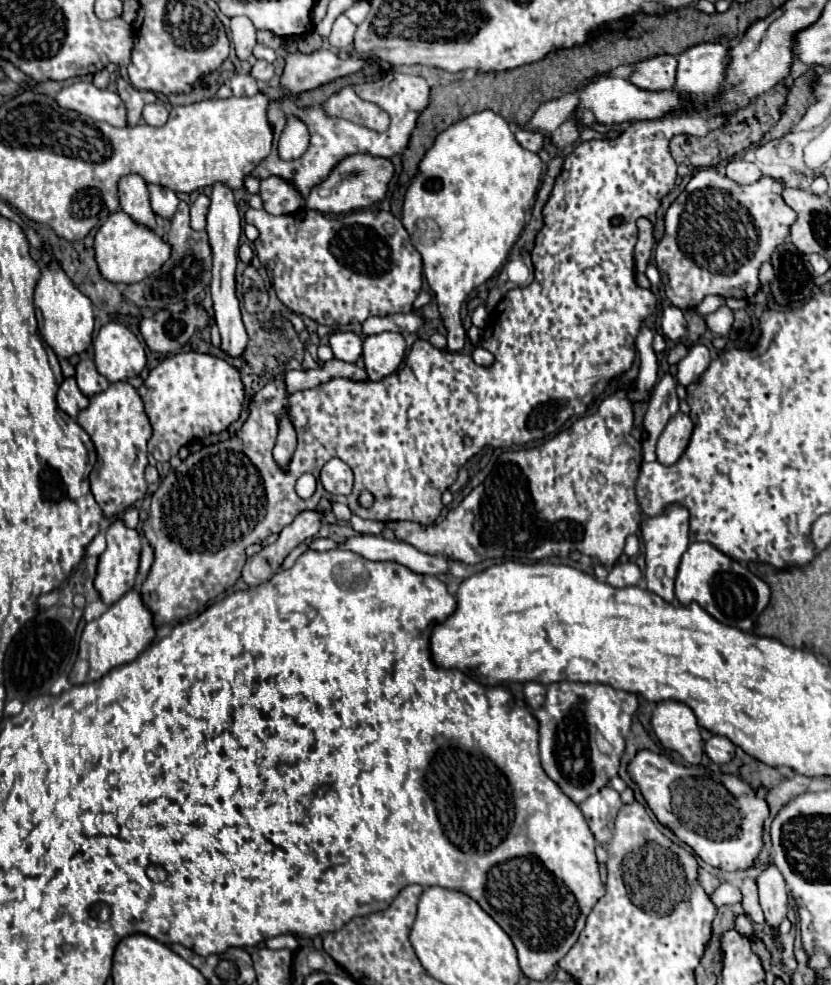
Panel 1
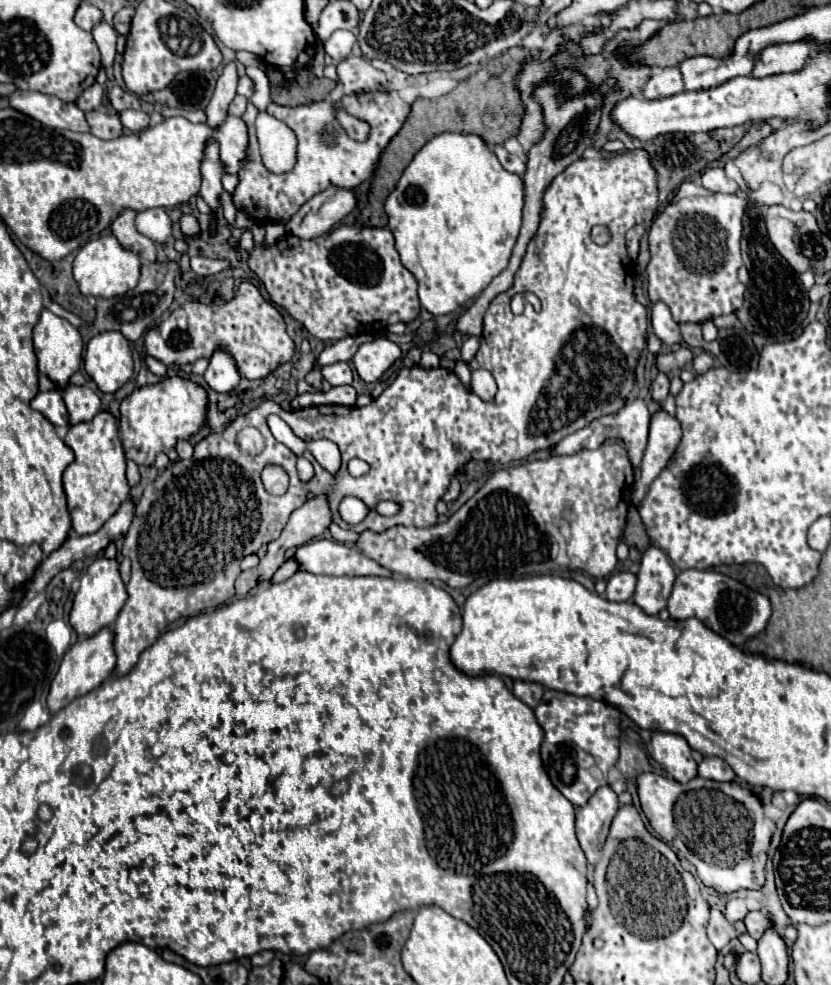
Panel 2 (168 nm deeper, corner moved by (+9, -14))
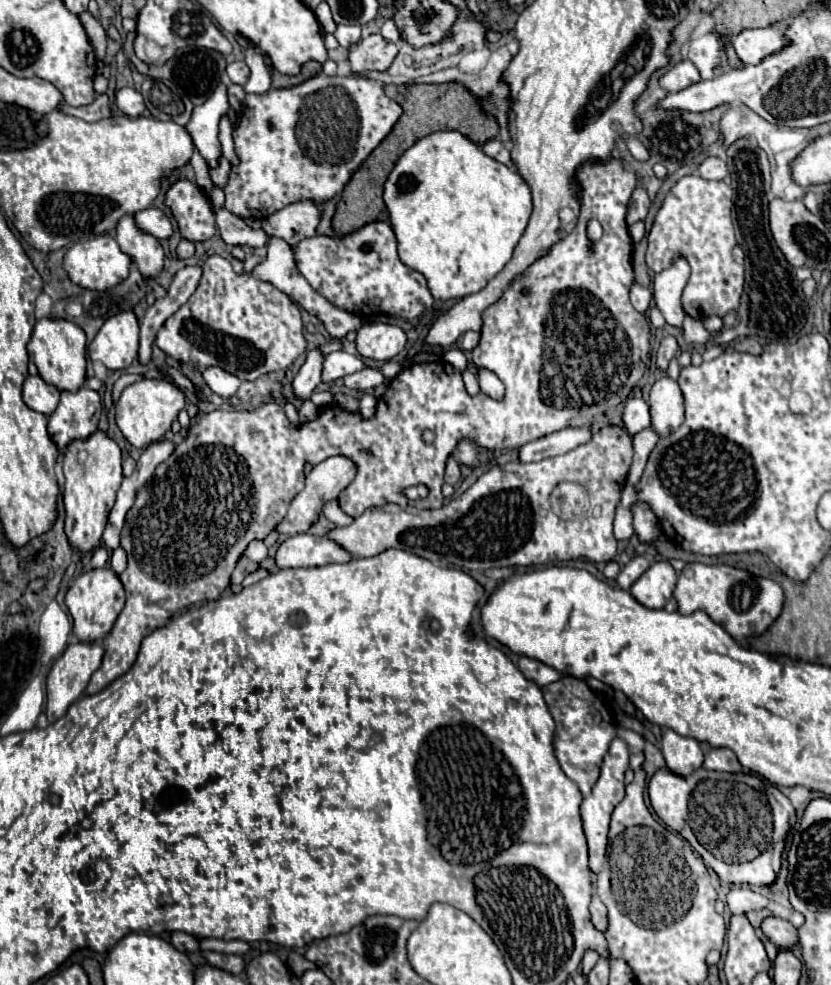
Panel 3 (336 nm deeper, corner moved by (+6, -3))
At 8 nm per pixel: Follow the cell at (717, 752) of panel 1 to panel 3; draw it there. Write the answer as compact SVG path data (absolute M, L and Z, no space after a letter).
M712 748L710 754L706 754L704 768L718 770L718 772L740 772L742 770L736 754L728 748Z

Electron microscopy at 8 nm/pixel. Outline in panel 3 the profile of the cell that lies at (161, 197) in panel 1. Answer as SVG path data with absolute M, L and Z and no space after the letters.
M146 208L134 216L134 222L140 230L152 234L156 240L166 240L172 236L172 224L168 216L158 208Z

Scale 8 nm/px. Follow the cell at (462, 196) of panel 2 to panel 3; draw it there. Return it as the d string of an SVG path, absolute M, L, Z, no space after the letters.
M434 132L408 148L388 174L382 198L398 240L400 260L428 280L428 288L438 300L464 298L482 290L512 258L512 250L518 244L532 210L530 188L520 174L486 156L482 148L460 132Z

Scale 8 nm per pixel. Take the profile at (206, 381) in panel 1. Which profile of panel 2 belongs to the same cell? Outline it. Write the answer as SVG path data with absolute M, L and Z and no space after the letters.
M167 377L153 385L137 387L129 397L121 401L121 417L119 417L119 431L125 447L127 459L133 459L137 465L153 465L155 457L159 453L169 453L179 439L191 439L205 423L207 423L207 409L209 409L209 397L207 391L185 377Z

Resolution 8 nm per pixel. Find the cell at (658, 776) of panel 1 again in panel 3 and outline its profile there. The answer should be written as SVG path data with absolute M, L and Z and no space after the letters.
M660 768L650 780L648 794L662 822L680 832L720 880L756 886L776 880L786 836L796 824L796 810L774 784L744 772L728 774L700 768L682 778Z

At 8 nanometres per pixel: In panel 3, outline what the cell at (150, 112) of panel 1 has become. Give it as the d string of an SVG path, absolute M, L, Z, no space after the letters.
M124 86L116 92L116 106L126 114L126 116L140 116L144 112L144 98L138 90Z

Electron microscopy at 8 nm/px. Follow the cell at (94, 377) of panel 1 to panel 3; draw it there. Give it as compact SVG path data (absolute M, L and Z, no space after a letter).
M80 388L78 392L62 392L58 408L48 416L48 432L58 448L66 448L72 440L86 440L98 430L98 418L102 414L100 396L90 388Z

